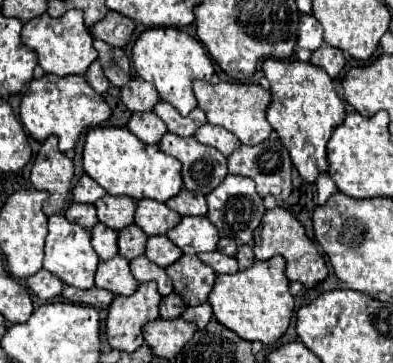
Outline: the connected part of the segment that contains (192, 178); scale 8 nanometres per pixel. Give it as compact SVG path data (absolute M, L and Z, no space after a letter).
M166 132L158 146L162 152L180 160L184 188L196 194L208 194L228 174L226 156L212 146L200 144L194 136L182 138Z

